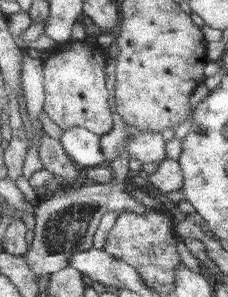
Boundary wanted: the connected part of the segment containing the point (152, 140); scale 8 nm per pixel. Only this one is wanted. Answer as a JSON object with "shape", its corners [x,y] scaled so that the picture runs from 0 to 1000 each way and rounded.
{"shape":[[[618,441],[553,481],[553,498],[570,529],[618,549],[702,552],[728,535],[728,465],[711,444]]]}

